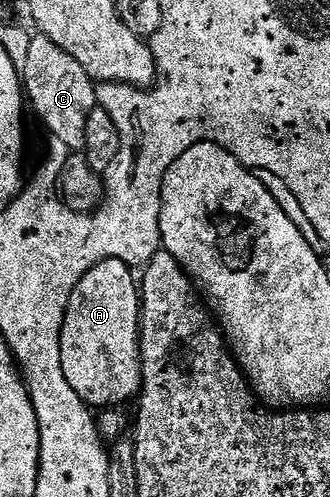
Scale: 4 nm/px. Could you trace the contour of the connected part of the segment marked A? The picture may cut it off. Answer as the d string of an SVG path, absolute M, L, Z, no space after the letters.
M103 260L95 264L74 286L60 335L62 374L70 382L70 390L78 394L93 410L112 410L124 406L142 387L140 375L140 290L133 269L120 260Z

